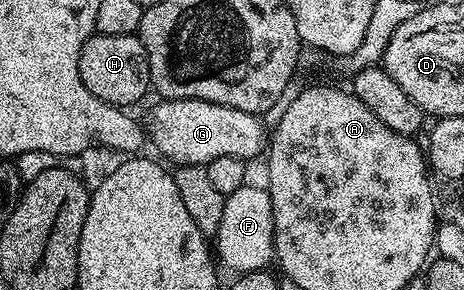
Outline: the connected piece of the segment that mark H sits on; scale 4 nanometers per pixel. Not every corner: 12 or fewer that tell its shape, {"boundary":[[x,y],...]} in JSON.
{"boundary":[[137,34],[89,35],[80,81],[100,101],[129,108],[151,90]]}

